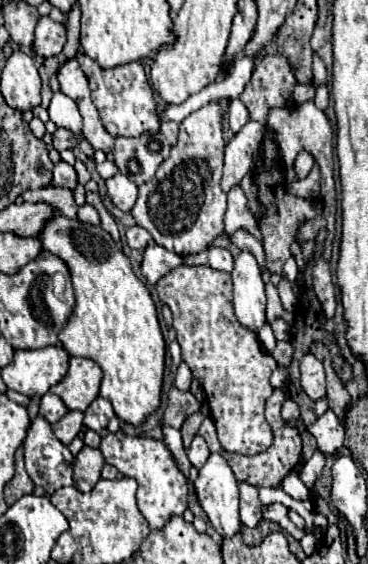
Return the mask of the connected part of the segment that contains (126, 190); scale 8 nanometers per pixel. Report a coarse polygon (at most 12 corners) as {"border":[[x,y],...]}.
{"border":[[117,173],[105,181],[107,195],[121,211],[137,201],[137,185]]}

